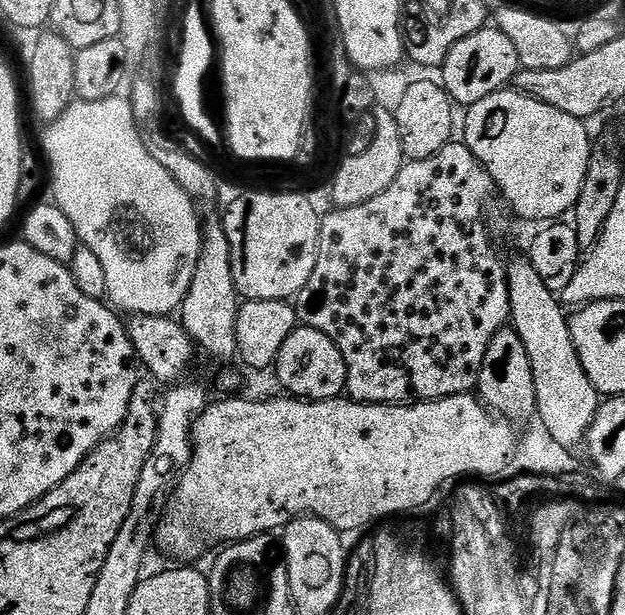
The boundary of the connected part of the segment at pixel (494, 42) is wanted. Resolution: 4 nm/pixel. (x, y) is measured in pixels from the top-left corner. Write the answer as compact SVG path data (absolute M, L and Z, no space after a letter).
M487 27L460 39L450 48L440 66L440 84L455 106L469 107L507 88L519 68L512 39L508 39L508 35L504 35L497 27Z

